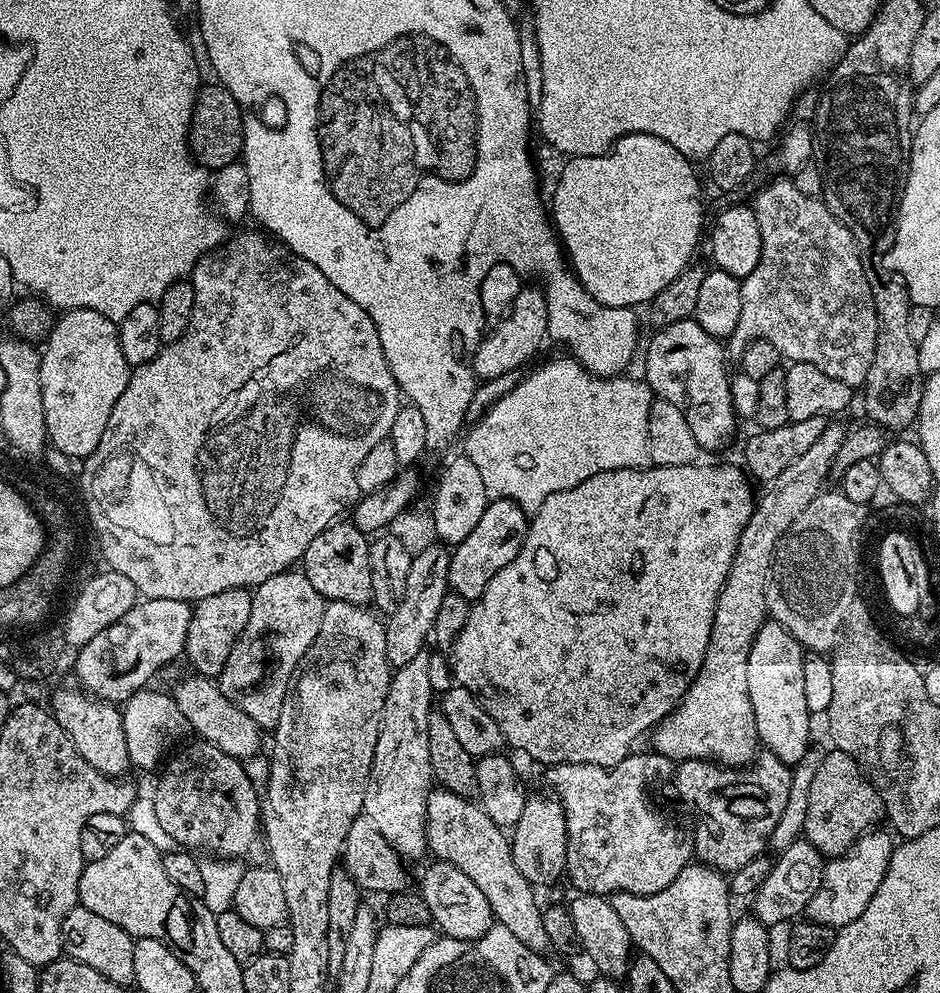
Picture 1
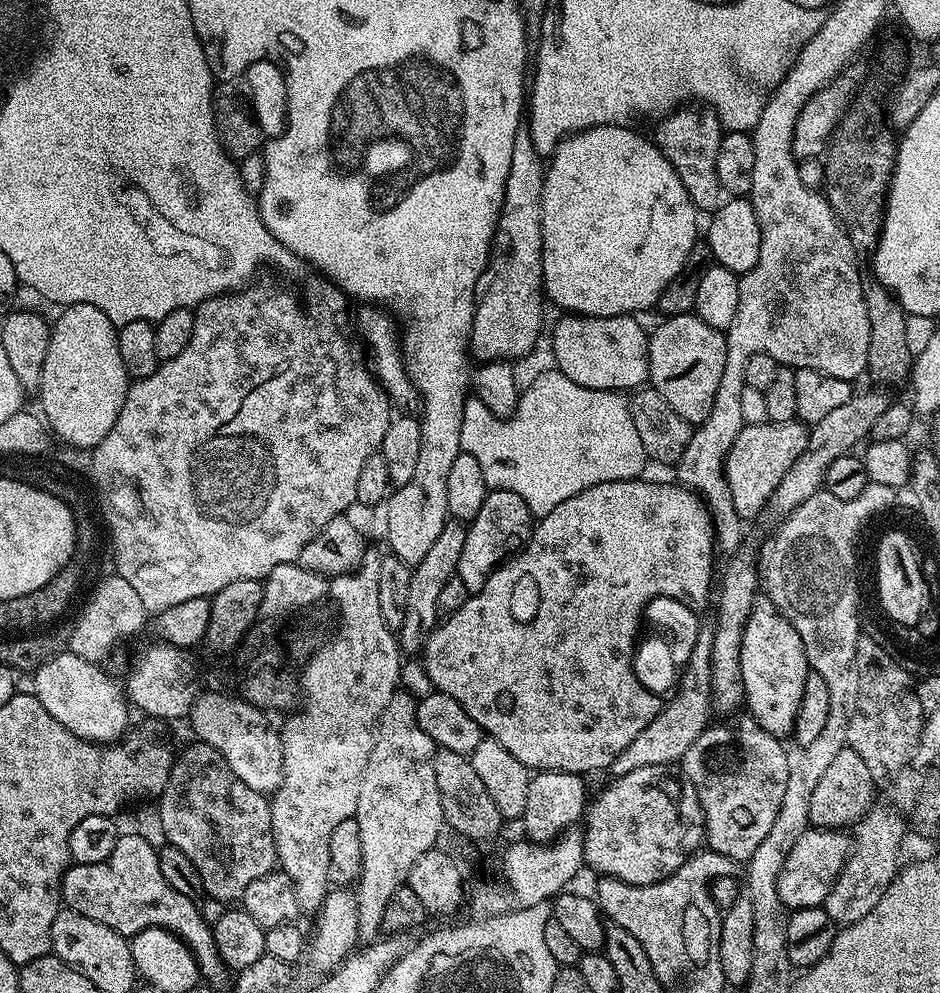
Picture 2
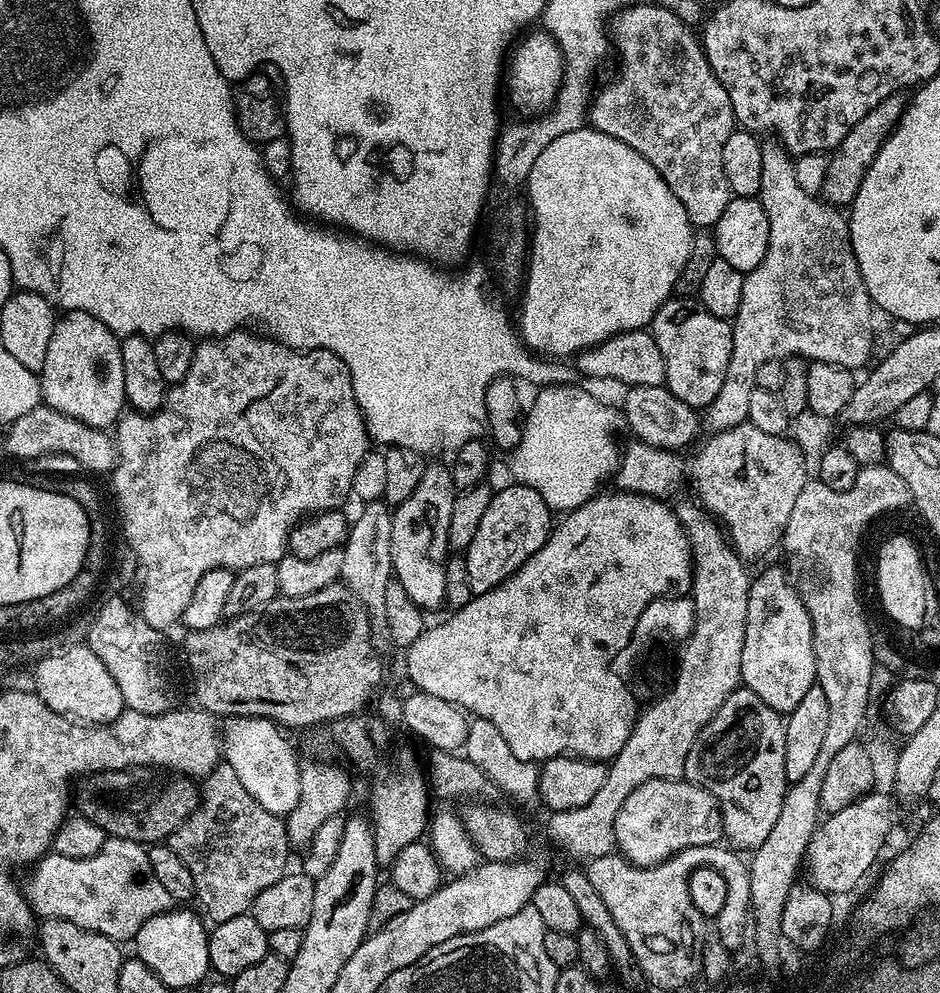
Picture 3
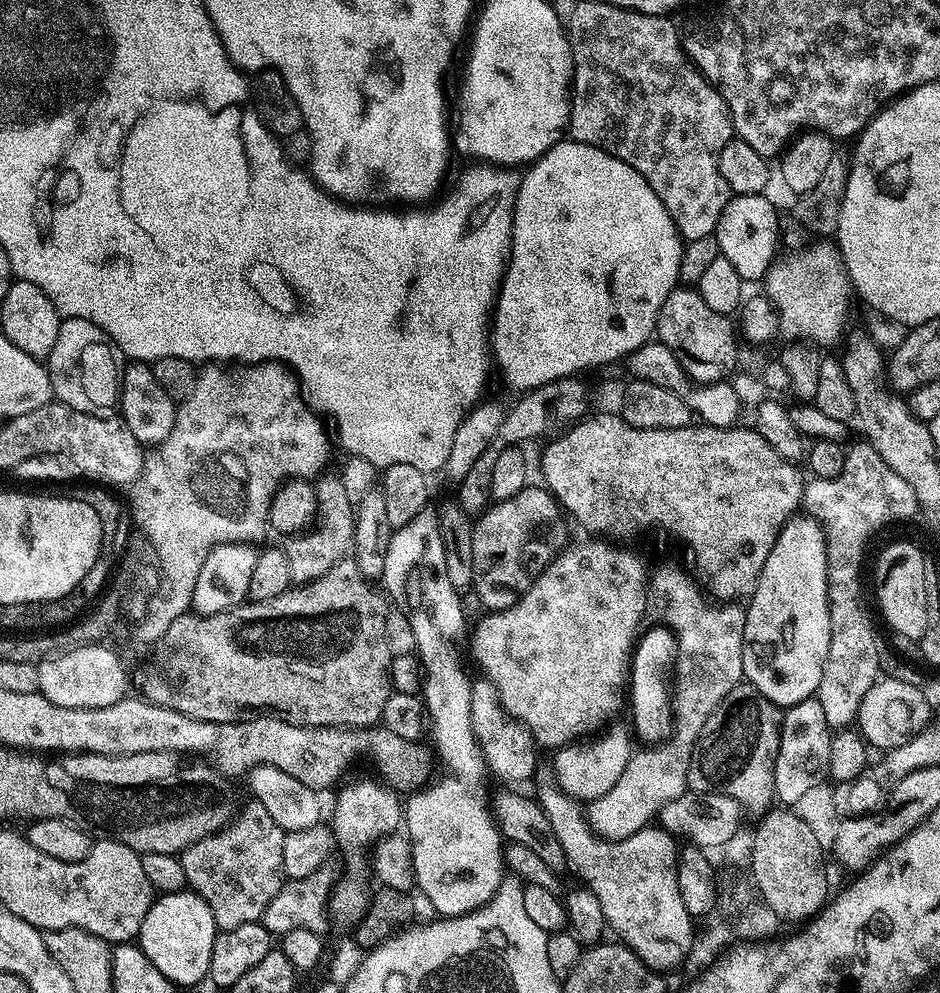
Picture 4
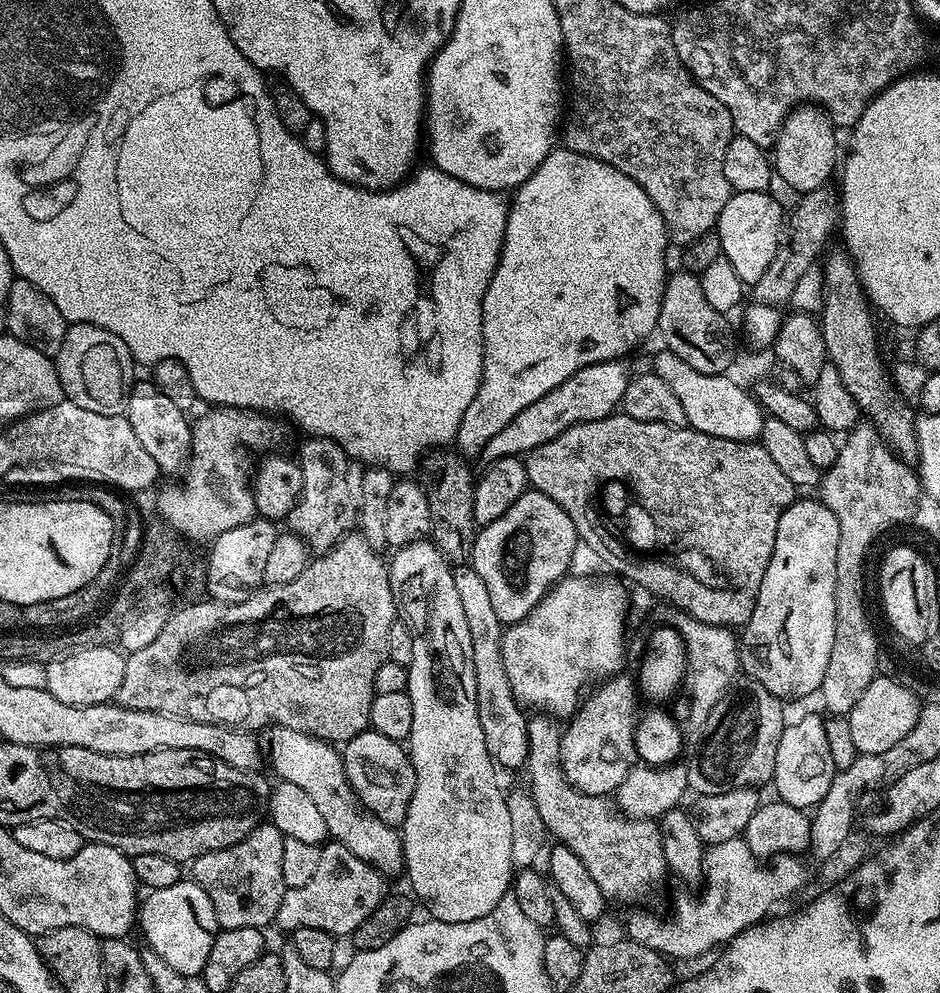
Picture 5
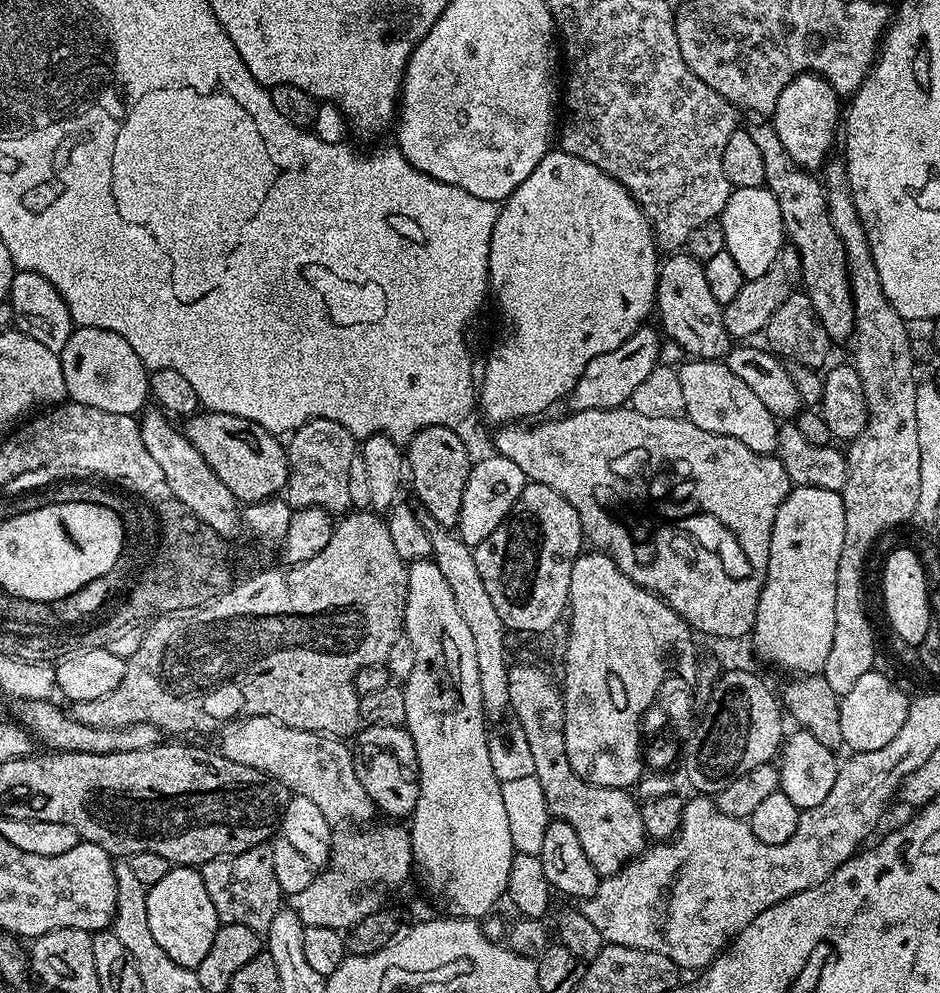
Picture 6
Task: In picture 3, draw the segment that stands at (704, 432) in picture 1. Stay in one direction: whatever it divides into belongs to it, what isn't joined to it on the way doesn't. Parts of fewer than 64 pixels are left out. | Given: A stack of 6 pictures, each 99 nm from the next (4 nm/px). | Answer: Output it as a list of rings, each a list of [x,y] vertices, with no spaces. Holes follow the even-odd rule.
[[[669,298],[654,314],[650,331],[666,362],[664,387],[674,394],[674,398],[682,398],[686,406],[697,410],[707,408],[714,398],[718,398],[722,378],[726,378],[726,366],[730,366],[731,323],[710,314],[699,299]]]

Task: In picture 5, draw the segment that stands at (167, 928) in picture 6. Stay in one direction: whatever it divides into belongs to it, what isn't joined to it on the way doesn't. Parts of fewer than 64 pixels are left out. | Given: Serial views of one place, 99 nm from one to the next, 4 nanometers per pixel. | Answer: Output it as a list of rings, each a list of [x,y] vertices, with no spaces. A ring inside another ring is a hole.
[[[182,878],[174,886],[166,886],[166,890],[151,890],[147,895],[138,908],[138,928],[144,931],[143,943],[152,948],[166,966],[174,966],[178,974],[200,976],[218,931],[216,911],[210,898],[206,898],[206,890],[191,879]]]

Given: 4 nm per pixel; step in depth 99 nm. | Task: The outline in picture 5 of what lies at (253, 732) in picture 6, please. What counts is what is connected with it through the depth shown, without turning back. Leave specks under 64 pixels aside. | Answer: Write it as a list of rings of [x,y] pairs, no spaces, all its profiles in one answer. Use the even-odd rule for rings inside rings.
[[[276,726],[268,734],[266,756],[272,759],[273,770],[280,775],[279,779],[283,783],[306,790],[306,795],[322,813],[328,836],[335,843],[346,846],[346,850],[358,854],[358,858],[384,873],[385,877],[401,875],[404,872],[404,841],[401,833],[393,825],[372,815],[357,800],[346,778],[343,755],[329,741],[302,734],[298,730]]]

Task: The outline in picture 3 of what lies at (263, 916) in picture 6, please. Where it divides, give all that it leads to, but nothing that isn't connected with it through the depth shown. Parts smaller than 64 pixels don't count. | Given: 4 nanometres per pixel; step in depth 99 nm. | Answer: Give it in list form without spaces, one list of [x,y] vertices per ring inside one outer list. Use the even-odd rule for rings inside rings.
[[[226,762],[217,763],[214,771],[203,777],[196,808],[171,836],[170,843],[194,874],[195,899],[204,907],[203,915],[217,924],[245,915],[254,898],[266,886],[274,886],[290,868],[287,823],[262,810]]]

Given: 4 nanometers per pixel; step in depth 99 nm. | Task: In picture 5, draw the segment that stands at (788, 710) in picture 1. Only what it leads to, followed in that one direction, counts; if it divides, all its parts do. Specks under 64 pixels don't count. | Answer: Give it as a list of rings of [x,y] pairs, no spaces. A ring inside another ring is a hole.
[[[819,499],[793,500],[778,522],[770,566],[766,566],[753,614],[742,628],[742,635],[738,640],[743,675],[766,686],[766,690],[779,696],[781,701],[789,702],[788,700],[796,700],[799,696],[808,696],[811,692],[812,695],[819,693],[822,678],[826,678],[826,665],[830,662],[830,650],[834,650],[836,629],[837,558],[838,518],[834,518],[832,511]]]

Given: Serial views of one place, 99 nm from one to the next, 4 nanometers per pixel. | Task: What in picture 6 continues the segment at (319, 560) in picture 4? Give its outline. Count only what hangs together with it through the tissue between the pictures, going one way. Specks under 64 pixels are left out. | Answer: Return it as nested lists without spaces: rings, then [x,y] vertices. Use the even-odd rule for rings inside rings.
[[[326,418],[308,420],[291,433],[287,441],[288,487],[286,499],[294,510],[321,508],[333,514],[344,514],[353,507],[350,498],[350,462],[357,455],[358,444],[341,424]]]

